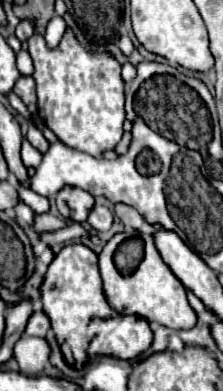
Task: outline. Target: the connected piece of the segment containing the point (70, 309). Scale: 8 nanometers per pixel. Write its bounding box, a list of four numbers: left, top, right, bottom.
[41,243,153,365]

